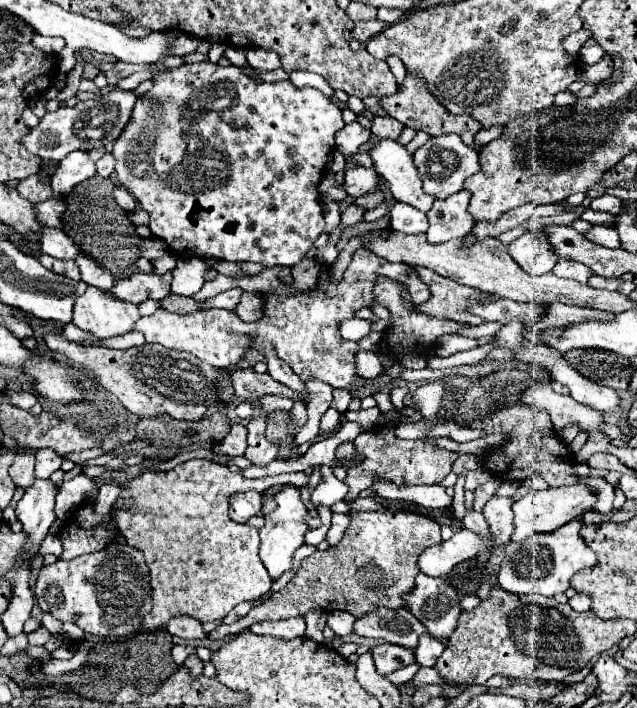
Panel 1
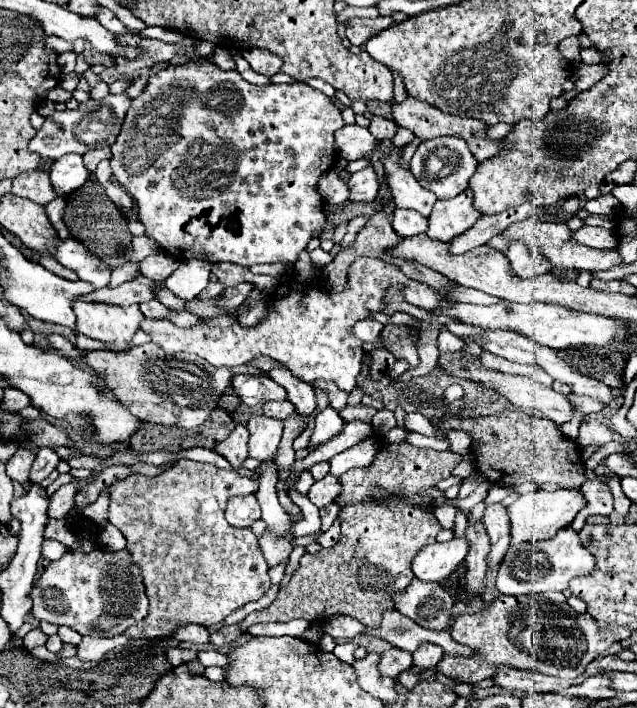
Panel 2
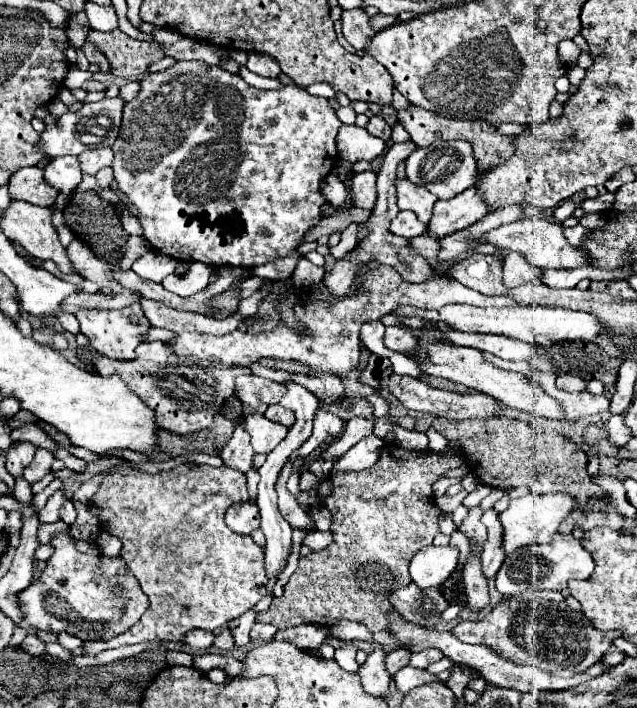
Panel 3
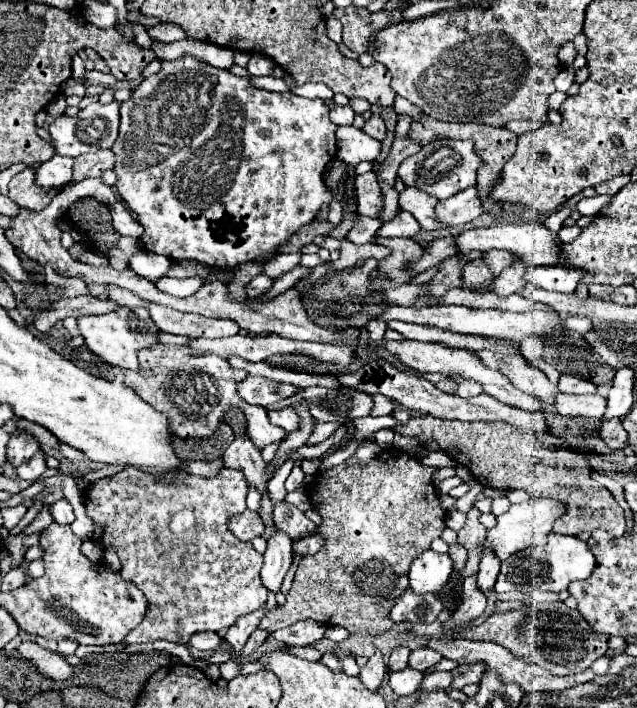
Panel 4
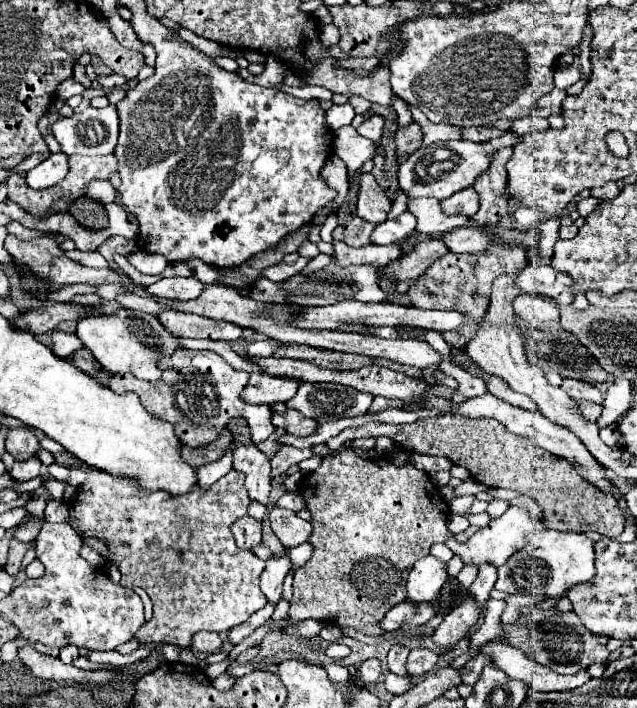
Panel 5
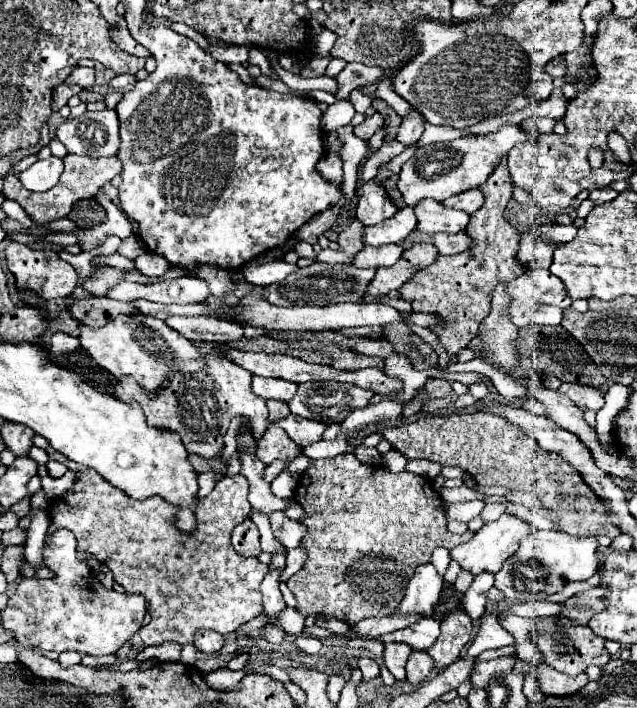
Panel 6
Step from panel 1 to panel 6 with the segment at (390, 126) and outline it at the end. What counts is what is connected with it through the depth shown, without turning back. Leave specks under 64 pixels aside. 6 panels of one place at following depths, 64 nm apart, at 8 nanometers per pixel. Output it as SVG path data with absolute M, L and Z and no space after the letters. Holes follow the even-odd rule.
M376 112L376 114L368 116L362 124L354 126L354 134L356 134L358 138L362 138L362 140L370 140L370 136L372 136L382 124L384 124L384 118Z

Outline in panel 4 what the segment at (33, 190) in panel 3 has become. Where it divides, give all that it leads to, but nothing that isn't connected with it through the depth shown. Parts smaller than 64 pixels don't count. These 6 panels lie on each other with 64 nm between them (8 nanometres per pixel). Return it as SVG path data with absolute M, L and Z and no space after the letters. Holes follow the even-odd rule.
M28 168L20 174L16 174L12 180L10 180L10 200L14 200L20 208L28 208L28 210L34 210L34 212L40 212L44 210L50 200L62 190L62 188L38 188L34 186L32 182L34 178L34 170Z

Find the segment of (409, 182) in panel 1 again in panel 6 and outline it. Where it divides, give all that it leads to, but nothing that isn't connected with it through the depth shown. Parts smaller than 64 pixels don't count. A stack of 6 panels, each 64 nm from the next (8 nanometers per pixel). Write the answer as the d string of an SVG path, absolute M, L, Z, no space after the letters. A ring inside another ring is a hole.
M422 200L420 206L414 208L416 218L418 218L418 230L424 234L436 234L436 232L446 232L446 234L456 234L466 230L470 216L462 210L452 210L442 206L440 202Z

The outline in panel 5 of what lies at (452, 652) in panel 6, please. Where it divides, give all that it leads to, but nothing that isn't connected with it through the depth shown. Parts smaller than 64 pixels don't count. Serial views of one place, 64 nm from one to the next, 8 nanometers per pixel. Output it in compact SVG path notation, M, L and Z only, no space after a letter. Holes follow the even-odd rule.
M468 598L464 604L454 608L440 624L436 634L432 636L434 646L438 648L438 654L450 652L460 640L464 640L470 632L470 628L478 622L478 606L474 606L474 600Z

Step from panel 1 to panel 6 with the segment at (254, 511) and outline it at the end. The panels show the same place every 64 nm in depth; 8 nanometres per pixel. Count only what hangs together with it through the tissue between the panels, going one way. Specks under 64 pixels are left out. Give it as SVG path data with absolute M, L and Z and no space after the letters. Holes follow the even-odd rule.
M248 518L246 522L242 522L242 524L238 524L234 528L234 532L232 532L232 546L244 558L258 558L262 554L262 548L260 548L260 540L258 538L260 538L258 528Z

